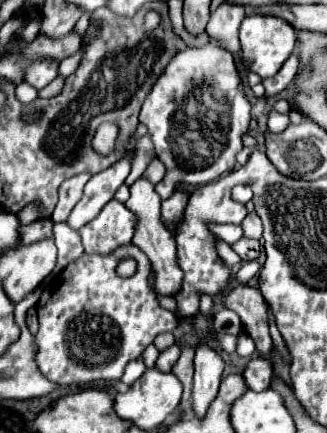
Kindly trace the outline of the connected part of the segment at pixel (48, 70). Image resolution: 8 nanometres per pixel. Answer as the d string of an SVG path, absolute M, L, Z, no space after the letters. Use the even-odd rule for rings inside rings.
M40 61L40 63L34 63L32 69L26 69L24 81L30 83L32 87L36 87L36 89L42 89L52 79L58 77L58 71L56 69L58 69L58 63L56 61Z

